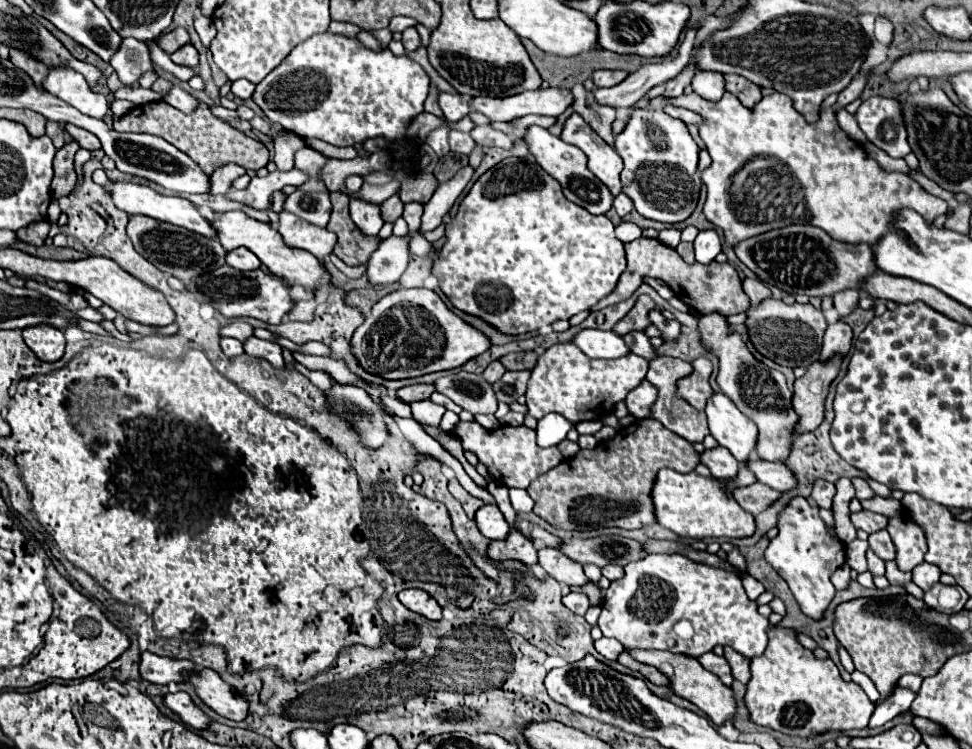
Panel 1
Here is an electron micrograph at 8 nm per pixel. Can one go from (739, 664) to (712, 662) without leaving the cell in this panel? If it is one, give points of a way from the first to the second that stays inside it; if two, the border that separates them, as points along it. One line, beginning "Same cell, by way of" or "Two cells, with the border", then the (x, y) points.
Two cells, with the border (724, 656), (727, 659), (729, 666), (731, 667), (731, 672), (734, 680)

